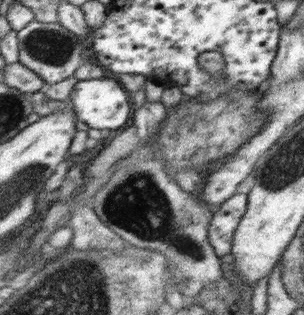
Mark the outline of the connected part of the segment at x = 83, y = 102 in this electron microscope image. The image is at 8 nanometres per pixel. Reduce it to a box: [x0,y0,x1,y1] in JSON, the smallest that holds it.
[70,76,131,134]

